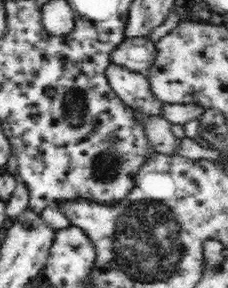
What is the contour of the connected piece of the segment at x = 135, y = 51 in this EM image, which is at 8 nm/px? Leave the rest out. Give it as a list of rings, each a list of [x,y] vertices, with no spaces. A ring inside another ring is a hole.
[[[126,37],[110,53],[111,62],[136,73],[148,70],[156,54],[155,45],[147,37]]]

